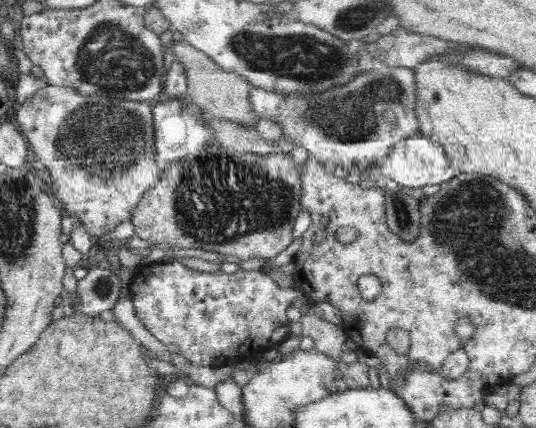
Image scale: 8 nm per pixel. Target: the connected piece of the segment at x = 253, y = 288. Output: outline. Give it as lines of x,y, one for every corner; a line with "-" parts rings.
178,259
171,263
159,261
145,265
142,264
138,267
138,271
132,277
130,283
130,296
133,301
136,316
143,322
145,328
163,344
171,345
171,343
173,343
173,345
179,346
180,356
175,357
175,362
179,357
183,357
189,360
189,362
193,362
195,365
203,366
230,365
235,367
236,364
243,360
249,360
252,363
261,361
260,355
264,351
271,347
276,347
276,345
279,345
289,337
291,322
289,318
287,318
287,309
289,309
289,305
293,303
295,296
301,293
302,291
298,287
298,284
294,284
293,287
279,287
271,277
267,276
267,274
263,274
261,271
239,269
235,273
225,273
223,271
205,273
187,268
187,266
178,262

